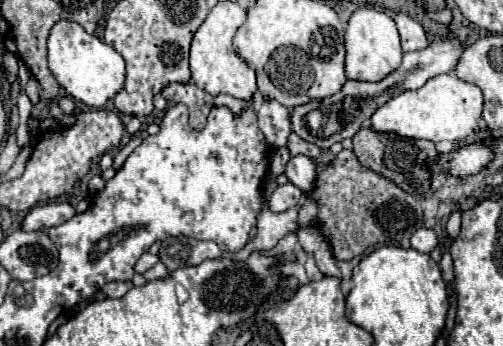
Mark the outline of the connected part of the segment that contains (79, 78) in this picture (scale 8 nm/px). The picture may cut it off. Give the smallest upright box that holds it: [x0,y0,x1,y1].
[48,21,126,107]

